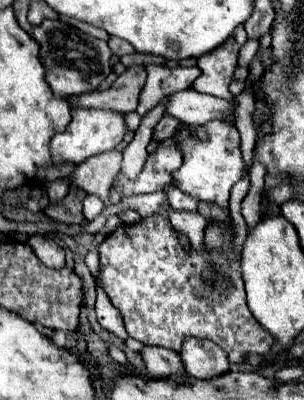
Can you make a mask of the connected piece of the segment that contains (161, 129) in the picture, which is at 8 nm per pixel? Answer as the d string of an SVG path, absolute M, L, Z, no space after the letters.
M162 116L162 120L154 128L154 140L156 142L162 142L166 138L172 138L172 134L176 132L178 126L180 126L180 122L174 120L172 116Z

